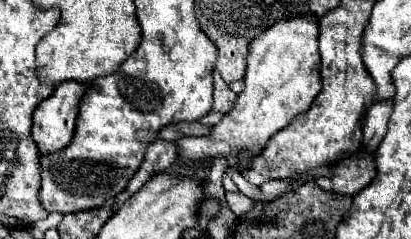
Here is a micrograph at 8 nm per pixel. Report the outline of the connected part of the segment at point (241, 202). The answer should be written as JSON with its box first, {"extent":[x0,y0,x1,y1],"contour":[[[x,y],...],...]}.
{"extent":[225,191,252,214],"contour":[[[226,191],[225,198],[227,205],[230,206],[236,214],[240,214],[240,212],[244,212],[244,210],[248,210],[248,208],[252,206],[250,198],[246,198],[246,196],[240,194],[240,192]]]}

